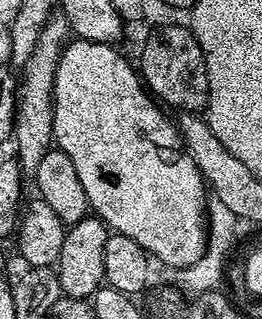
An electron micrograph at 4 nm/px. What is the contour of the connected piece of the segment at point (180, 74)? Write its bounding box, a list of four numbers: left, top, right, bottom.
[139,24,209,114]

